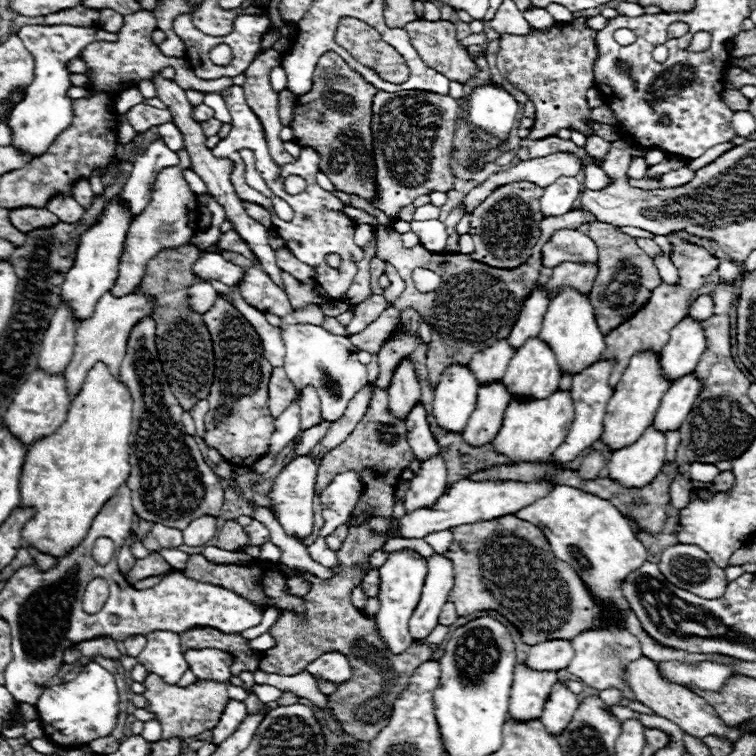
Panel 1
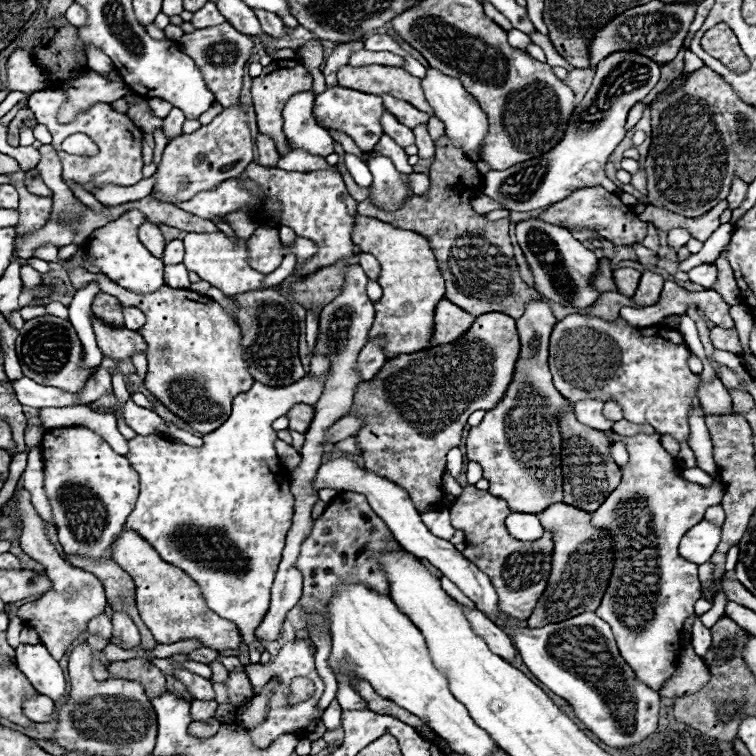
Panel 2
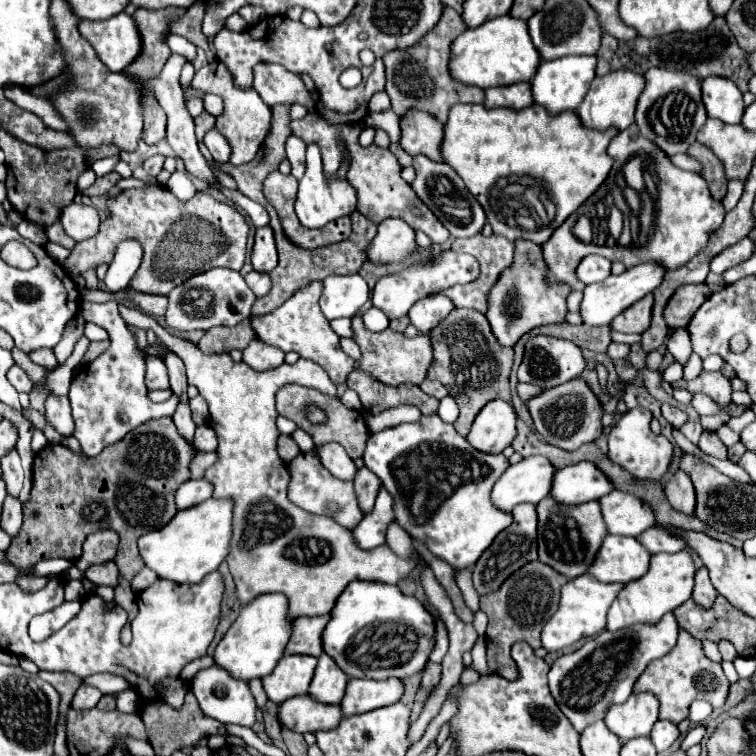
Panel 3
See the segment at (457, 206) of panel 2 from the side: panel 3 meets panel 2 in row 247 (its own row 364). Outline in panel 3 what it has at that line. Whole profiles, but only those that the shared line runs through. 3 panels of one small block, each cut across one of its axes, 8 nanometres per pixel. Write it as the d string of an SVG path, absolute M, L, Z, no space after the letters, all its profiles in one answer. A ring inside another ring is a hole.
M454 308L444 322L440 322L436 328L430 330L430 344L434 350L434 360L428 368L426 378L440 380L450 396L460 406L460 416L454 422L454 428L466 436L470 432L470 426L480 412L480 408L494 400L510 400L510 388L508 388L508 376L512 368L512 348L504 348L496 342L494 334L490 332L490 324L484 314L472 312L472 310L458 310Z

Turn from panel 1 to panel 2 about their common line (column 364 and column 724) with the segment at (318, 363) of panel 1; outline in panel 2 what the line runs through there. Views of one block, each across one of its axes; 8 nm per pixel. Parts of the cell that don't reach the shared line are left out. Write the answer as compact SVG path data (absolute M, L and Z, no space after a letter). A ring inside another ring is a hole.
M722 366L722 370L720 370L720 380L724 382L726 388L742 388L742 390L746 390L746 388L740 384L738 376L736 376L730 368L726 368L726 366Z

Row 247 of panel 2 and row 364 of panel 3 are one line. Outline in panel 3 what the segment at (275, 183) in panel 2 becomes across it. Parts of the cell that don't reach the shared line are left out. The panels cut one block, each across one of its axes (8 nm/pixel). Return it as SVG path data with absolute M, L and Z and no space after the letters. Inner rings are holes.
M322 282L306 284L304 288L298 288L280 308L264 316L252 316L250 324L256 332L256 338L262 340L264 344L276 346L282 352L296 352L302 358L320 364L334 384L344 384L348 374L354 370L356 362L348 354L344 354L344 350L340 348L340 336L330 328L328 320L322 316L318 308L320 292L322 292Z

